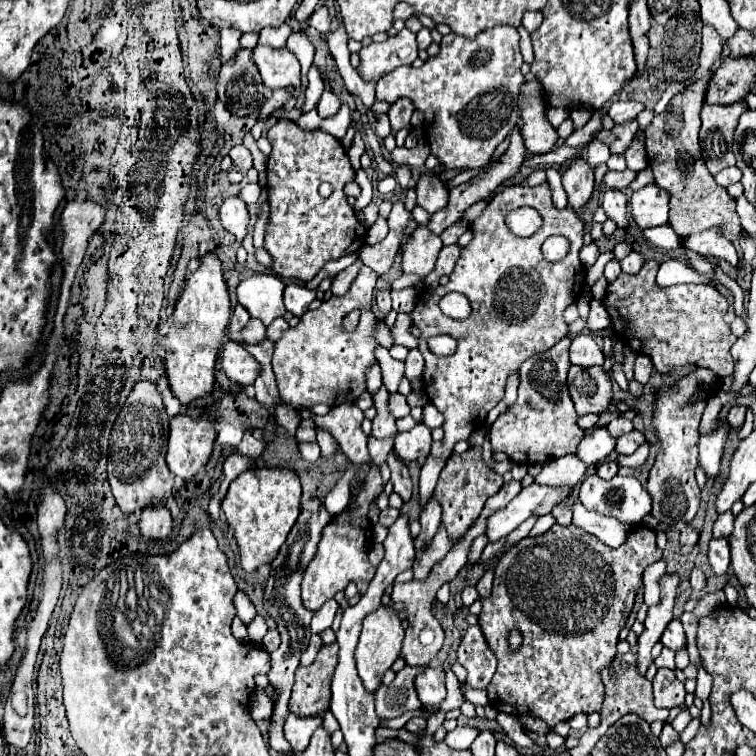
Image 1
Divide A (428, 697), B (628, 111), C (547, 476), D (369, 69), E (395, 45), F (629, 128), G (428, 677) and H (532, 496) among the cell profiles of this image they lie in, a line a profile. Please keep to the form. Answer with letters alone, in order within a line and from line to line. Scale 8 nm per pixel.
A G
B
C
D E
F
H

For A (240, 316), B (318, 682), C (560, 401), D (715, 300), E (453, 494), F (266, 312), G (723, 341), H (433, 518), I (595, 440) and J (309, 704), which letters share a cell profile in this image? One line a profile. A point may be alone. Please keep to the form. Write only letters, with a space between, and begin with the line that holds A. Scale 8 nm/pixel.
A
B J
C
D G
E
F
H
I

